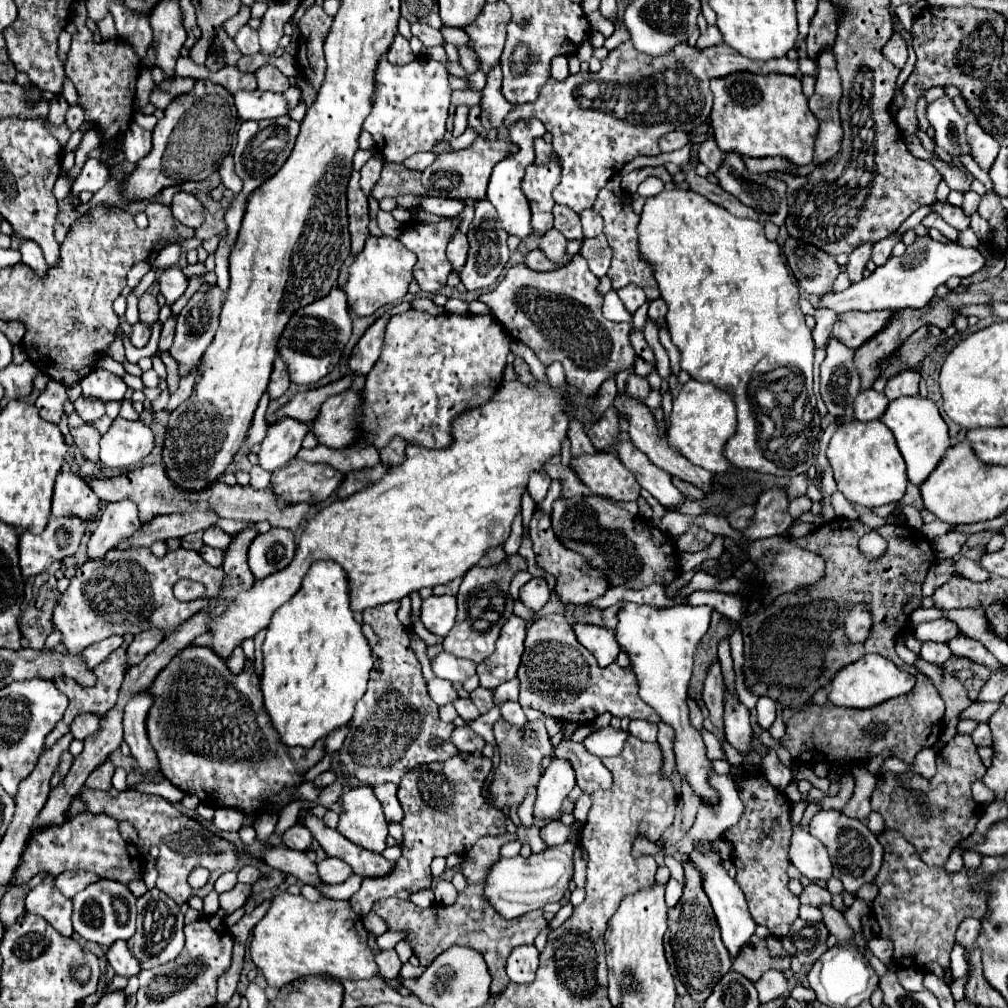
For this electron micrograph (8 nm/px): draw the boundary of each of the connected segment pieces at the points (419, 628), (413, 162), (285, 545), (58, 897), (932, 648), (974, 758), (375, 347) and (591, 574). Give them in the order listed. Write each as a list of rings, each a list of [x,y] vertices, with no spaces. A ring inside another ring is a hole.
[[[410,613],[410,621],[412,621],[412,631],[426,643],[426,645],[434,645],[434,643],[442,643],[442,639],[440,637],[436,637],[434,633],[430,633],[420,621],[418,621],[418,617],[414,615],[414,613]]]
[[[422,153],[422,155],[412,155],[410,159],[404,161],[404,167],[414,169],[414,171],[424,171],[432,161],[436,159],[434,153]]]
[[[270,529],[264,535],[256,535],[256,539],[252,541],[250,551],[248,551],[250,571],[254,573],[256,579],[264,579],[266,575],[272,575],[272,573],[280,571],[282,567],[286,567],[294,559],[294,549],[296,549],[296,543],[294,543],[294,533],[292,531]]]
[[[38,883],[26,897],[26,911],[44,917],[60,935],[70,937],[72,929],[72,901],[66,899],[52,883]]]
[[[924,643],[920,655],[922,655],[922,659],[926,659],[930,663],[942,665],[946,659],[950,659],[952,651],[950,651],[950,647],[946,643]]]
[[[966,733],[954,735],[954,739],[940,749],[936,767],[936,775],[930,779],[930,791],[926,793],[898,783],[894,773],[884,771],[872,793],[872,809],[884,817],[886,829],[898,829],[916,847],[926,864],[943,867],[954,845],[974,833],[976,823],[984,813],[984,807],[972,799],[970,785],[984,777],[986,767],[982,765],[974,741]],[[922,797],[926,797],[926,805],[922,803]]]
[[[408,303],[396,305],[392,311],[382,315],[372,327],[368,327],[368,331],[356,343],[356,347],[352,349],[352,355],[348,359],[348,365],[354,373],[366,375],[374,367],[374,363],[380,357],[380,349],[382,349],[382,343],[384,343],[384,329],[386,329],[386,323],[388,323],[390,315],[394,315],[398,311],[406,311],[406,307],[410,307],[410,305]]]
[[[536,509],[536,513],[532,515],[532,521],[528,525],[528,533],[534,543],[536,563],[546,573],[552,573],[558,579],[556,581],[556,595],[562,601],[586,605],[586,603],[602,597],[610,589],[610,583],[606,583],[606,579],[602,579],[602,571],[594,571],[594,567],[590,567],[590,563],[586,563],[586,559],[582,559],[582,555],[576,555],[574,551],[570,551],[570,549],[562,547],[562,543],[558,543],[558,537],[554,535],[554,529],[550,523],[550,515],[544,515],[540,509]]]

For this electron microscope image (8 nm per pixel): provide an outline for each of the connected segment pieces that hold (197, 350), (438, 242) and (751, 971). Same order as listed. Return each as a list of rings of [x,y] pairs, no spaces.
[[[212,287],[212,291],[208,291],[208,293],[192,295],[192,299],[186,303],[182,313],[178,315],[176,337],[174,337],[174,343],[170,347],[170,355],[178,363],[178,375],[180,377],[186,377],[186,375],[190,375],[192,371],[198,369],[200,357],[206,351],[206,347],[212,343],[214,333],[218,329],[220,307],[222,307],[222,291],[218,287]]]
[[[440,219],[438,223],[422,223],[422,221],[408,221],[402,225],[400,243],[408,247],[412,253],[416,253],[418,263],[414,267],[414,277],[424,293],[436,293],[446,285],[446,277],[452,273],[452,265],[446,259],[446,245],[458,231],[460,219]]]
[[[752,935],[752,939],[748,939],[748,943],[742,947],[738,959],[732,961],[732,969],[756,983],[762,977],[762,973],[768,969],[778,969],[778,971],[790,969],[790,955],[774,957],[766,941]]]

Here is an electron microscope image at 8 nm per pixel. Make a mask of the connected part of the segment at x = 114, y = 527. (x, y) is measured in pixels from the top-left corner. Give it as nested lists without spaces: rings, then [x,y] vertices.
[[[130,501],[108,503],[98,519],[98,527],[88,543],[88,559],[98,559],[110,551],[112,545],[126,539],[142,527],[138,511]]]

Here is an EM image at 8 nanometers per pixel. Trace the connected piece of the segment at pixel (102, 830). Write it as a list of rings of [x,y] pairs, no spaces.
[[[90,811],[70,817],[64,825],[38,829],[30,835],[28,845],[22,855],[22,863],[16,869],[16,883],[32,879],[36,873],[50,873],[60,875],[62,871],[92,871],[104,879],[114,879],[120,883],[128,883],[132,879],[142,877],[142,859],[134,845],[126,843],[118,833],[118,821],[106,815],[94,815]]]

